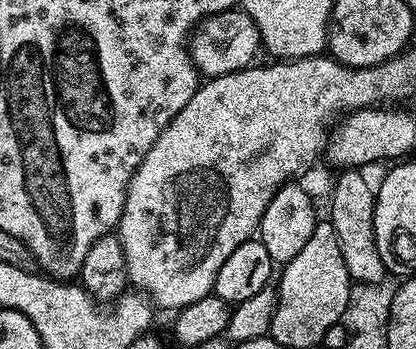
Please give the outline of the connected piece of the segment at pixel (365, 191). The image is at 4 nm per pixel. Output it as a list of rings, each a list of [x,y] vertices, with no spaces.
[[[343,171],[331,189],[331,214],[329,220],[333,231],[337,231],[337,243],[341,243],[341,259],[345,259],[345,267],[349,271],[352,282],[361,284],[379,284],[388,277],[385,263],[381,263],[381,255],[375,242],[375,194],[359,171]]]

